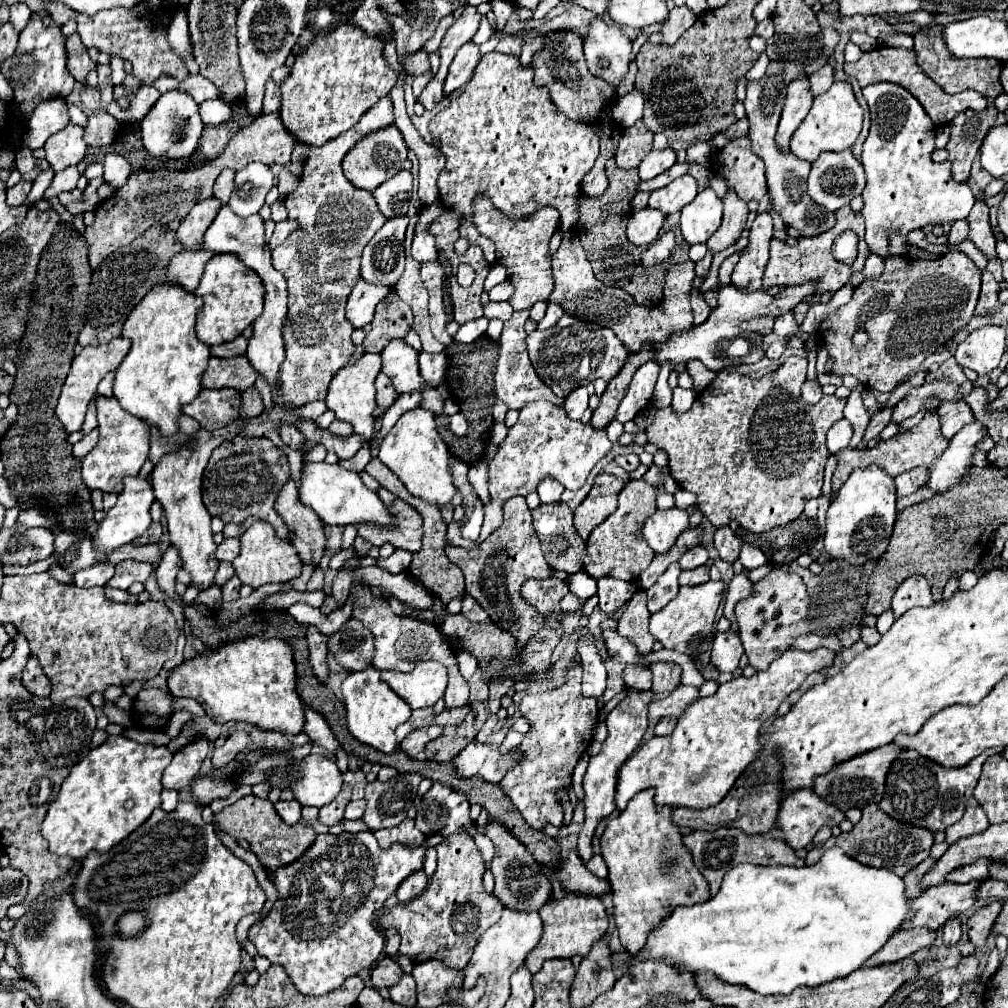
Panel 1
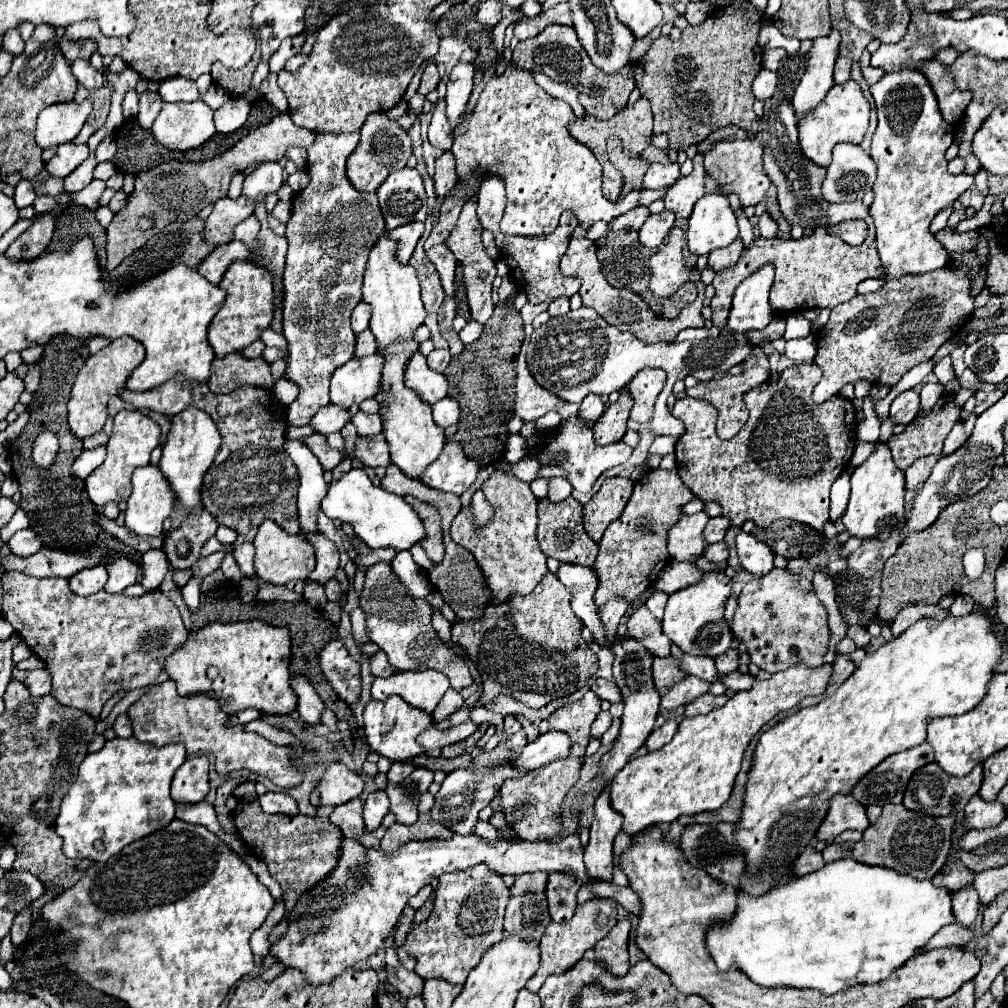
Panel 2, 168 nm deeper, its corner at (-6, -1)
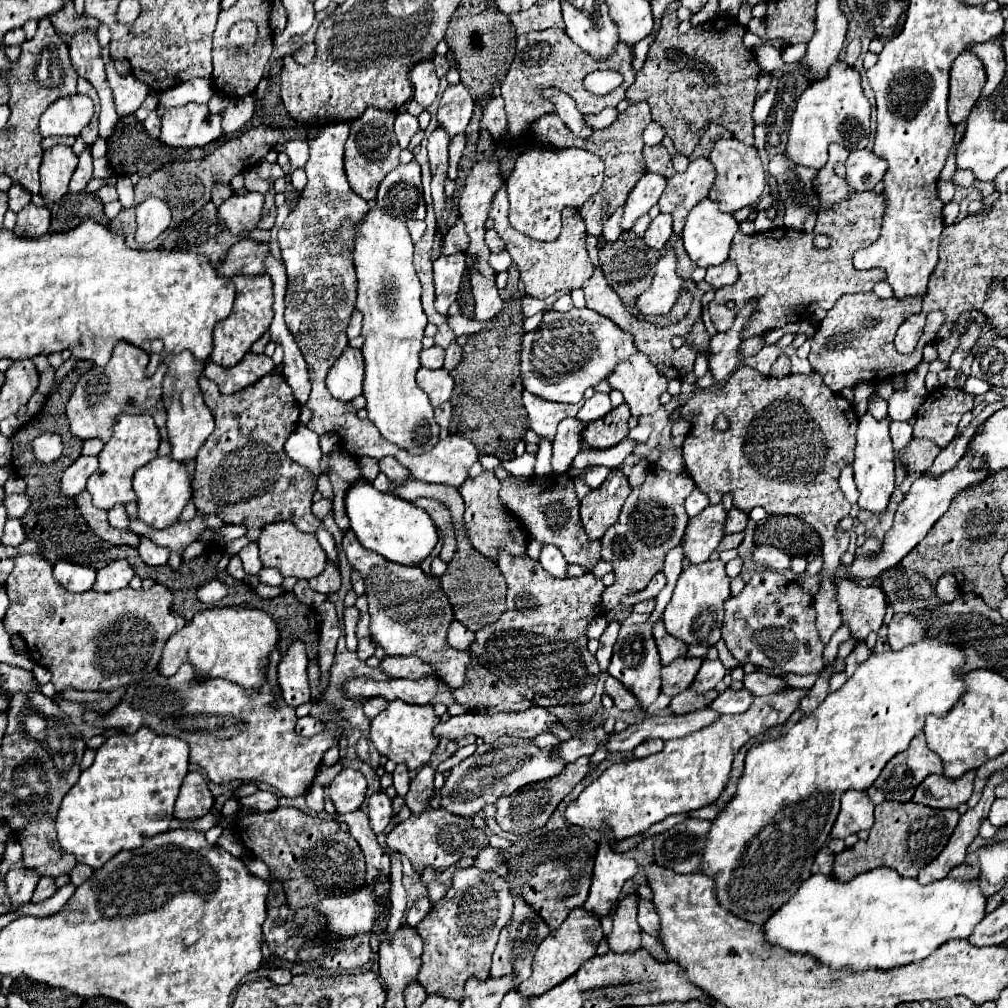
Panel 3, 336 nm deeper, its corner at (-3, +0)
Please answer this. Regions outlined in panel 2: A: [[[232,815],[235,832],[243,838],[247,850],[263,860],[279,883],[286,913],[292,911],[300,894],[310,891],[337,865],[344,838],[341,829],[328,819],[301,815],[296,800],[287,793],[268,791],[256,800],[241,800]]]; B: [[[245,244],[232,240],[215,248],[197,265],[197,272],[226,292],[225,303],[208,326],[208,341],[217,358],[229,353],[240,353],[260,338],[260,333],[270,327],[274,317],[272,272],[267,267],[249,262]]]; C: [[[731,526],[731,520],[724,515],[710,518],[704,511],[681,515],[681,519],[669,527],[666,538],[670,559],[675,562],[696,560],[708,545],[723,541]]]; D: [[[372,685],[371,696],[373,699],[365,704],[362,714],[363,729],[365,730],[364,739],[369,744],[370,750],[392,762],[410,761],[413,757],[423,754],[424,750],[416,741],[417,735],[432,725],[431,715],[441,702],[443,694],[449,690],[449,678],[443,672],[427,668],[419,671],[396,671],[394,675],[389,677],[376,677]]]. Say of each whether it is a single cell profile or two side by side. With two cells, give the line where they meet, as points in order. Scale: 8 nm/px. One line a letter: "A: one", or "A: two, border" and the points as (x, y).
A: two, border (258, 798), (260, 807), (266, 813), (289, 815), (300, 813)
B: two, border (247, 260), (235, 259), (224, 270), (218, 285)
C: two, border (710, 518), (702, 531), (704, 542), (707, 545)
D: two, border (373, 699), (383, 700), (389, 695), (396, 694), (430, 715)

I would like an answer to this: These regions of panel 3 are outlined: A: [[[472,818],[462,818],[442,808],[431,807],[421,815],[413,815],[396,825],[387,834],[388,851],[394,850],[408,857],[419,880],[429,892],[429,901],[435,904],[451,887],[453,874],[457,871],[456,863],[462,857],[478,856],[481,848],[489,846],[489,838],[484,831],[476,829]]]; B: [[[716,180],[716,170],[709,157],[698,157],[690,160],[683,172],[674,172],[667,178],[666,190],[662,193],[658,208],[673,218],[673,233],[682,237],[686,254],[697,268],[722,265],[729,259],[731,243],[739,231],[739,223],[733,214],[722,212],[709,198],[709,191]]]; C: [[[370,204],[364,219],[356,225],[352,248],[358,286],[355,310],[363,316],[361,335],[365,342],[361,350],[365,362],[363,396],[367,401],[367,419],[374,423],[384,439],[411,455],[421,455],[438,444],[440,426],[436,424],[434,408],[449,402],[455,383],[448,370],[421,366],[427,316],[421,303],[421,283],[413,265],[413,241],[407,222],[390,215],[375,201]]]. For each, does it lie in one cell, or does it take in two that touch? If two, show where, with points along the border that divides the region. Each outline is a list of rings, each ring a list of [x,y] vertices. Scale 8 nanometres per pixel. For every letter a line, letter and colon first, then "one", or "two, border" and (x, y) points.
A: two, border (454, 865), (451, 864), (443, 871), (436, 871), (432, 867), (427, 867), (419, 875)
B: two, border (708, 198), (704, 198), (687, 214), (681, 235)
C: two, border (421, 366), (415, 373), (415, 381), (428, 397), (429, 403), (433, 408)

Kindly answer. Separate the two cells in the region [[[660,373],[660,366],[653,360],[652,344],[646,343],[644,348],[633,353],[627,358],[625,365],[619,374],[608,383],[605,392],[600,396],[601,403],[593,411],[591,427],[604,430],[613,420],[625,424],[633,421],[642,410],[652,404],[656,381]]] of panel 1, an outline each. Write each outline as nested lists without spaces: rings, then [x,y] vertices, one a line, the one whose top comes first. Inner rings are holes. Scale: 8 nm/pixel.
[[[646,343],[644,348],[633,353],[630,352],[630,358],[627,358],[625,365],[619,374],[608,383],[605,392],[600,396],[601,403],[597,409],[593,411],[591,417],[591,427],[604,430],[607,425],[614,420],[617,414],[617,408],[621,403],[624,395],[627,394],[628,387],[633,380],[633,376],[637,369],[646,361],[653,359],[652,344]]]
[[[655,360],[643,363],[628,387],[627,394],[621,399],[614,420],[625,424],[633,421],[642,410],[652,404],[656,381],[660,373],[660,366]]]

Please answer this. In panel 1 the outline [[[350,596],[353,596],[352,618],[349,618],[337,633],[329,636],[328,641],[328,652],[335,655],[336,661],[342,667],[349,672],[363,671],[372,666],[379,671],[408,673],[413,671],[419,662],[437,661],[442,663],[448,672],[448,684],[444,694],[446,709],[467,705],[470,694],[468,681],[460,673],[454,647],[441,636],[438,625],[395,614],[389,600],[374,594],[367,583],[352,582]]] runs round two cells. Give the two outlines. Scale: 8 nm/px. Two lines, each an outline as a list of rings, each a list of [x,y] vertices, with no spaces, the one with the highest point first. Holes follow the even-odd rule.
[[[352,582],[350,596],[353,596],[352,618],[367,627],[374,637],[375,653],[372,661],[374,669],[408,673],[413,671],[419,662],[437,661],[442,663],[448,672],[448,684],[444,694],[446,709],[467,705],[470,694],[468,681],[460,673],[454,647],[441,636],[437,629],[438,625],[395,614],[389,600],[374,594],[372,587],[367,583]]]
[[[349,618],[337,633],[329,636],[328,652],[333,653],[347,671],[363,671],[372,666],[374,637],[360,621]]]

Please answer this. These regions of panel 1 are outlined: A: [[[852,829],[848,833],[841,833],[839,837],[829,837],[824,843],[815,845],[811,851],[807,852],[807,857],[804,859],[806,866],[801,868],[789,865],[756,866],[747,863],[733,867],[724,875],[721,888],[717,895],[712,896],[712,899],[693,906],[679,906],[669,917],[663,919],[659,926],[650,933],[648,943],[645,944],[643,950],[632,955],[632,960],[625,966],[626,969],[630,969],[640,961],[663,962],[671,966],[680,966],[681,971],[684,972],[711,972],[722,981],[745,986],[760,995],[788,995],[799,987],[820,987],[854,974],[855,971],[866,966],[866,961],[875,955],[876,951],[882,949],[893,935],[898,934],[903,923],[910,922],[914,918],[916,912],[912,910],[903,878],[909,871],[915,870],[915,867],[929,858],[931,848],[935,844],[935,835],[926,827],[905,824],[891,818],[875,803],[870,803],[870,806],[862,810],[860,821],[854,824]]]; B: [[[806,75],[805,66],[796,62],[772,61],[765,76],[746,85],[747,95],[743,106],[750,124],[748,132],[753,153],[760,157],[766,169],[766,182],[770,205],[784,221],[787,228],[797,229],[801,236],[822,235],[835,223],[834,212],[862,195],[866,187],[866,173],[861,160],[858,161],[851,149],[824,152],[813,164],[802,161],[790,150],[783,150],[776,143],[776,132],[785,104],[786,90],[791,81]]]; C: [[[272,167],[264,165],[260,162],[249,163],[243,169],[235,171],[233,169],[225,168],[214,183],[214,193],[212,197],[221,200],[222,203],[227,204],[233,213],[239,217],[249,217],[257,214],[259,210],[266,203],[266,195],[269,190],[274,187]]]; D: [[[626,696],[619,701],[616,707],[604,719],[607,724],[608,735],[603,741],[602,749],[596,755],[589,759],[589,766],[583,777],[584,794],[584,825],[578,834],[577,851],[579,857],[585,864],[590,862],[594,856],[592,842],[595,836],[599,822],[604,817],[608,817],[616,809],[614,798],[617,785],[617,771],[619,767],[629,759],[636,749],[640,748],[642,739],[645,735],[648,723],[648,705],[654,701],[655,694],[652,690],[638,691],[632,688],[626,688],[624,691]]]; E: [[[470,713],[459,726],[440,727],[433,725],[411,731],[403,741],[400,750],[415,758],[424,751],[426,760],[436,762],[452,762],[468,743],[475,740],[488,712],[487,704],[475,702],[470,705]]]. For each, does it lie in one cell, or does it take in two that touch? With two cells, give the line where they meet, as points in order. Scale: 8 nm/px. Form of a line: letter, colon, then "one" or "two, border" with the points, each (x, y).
A: two, border (806, 866), (812, 865), (836, 845), (852, 858), (869, 866), (887, 868), (902, 878)
B: two, border (812, 164), (806, 178), (806, 191), (816, 202), (833, 212)
C: two, border (235, 171), (232, 190), (227, 203)
D: one
E: two, border (444, 728), (443, 733), (431, 740), (424, 747), (424, 750)

